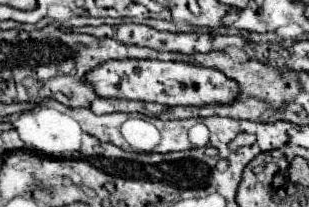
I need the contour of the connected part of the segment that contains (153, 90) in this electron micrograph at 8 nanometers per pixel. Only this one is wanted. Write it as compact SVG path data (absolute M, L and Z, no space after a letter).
M110 60L86 76L96 92L106 98L130 98L158 102L166 106L210 106L234 104L240 96L236 80L230 80L218 68L204 68L192 62L162 62L162 60Z

